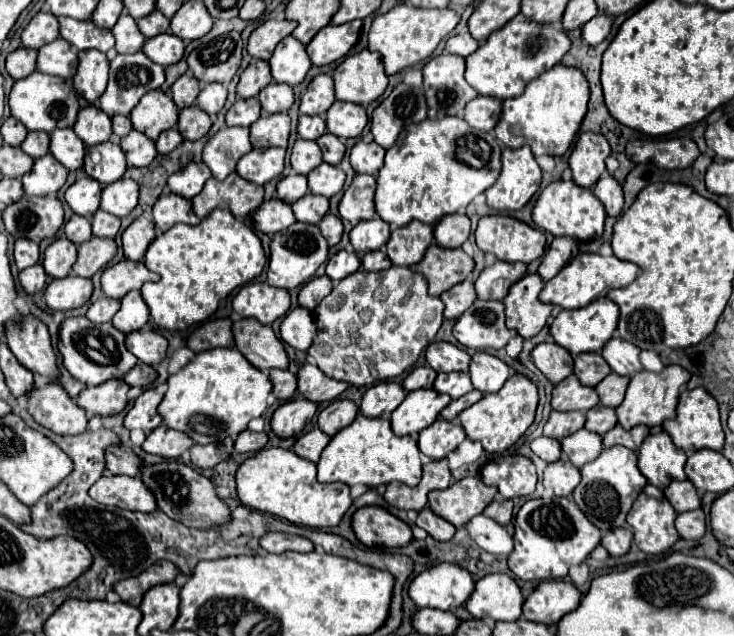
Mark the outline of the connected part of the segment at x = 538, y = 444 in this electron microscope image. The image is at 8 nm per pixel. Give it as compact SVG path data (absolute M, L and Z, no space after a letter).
M540 436L540 438L532 440L530 448L532 448L532 452L534 452L538 458L542 458L542 460L548 462L548 464L560 460L560 456L562 456L560 442L554 440L554 438L548 438L548 436Z

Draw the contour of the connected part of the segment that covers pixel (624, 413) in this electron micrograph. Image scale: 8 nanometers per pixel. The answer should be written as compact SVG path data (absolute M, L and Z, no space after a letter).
M666 366L662 372L648 372L648 370L642 370L638 374L634 374L630 378L630 384L628 384L628 390L626 390L626 398L624 402L616 408L616 414L618 414L618 424L624 428L624 430L632 430L634 426L638 424L644 424L644 426L656 426L656 424L662 424L664 420L668 418L676 418L676 404L678 404L678 394L680 394L680 388L690 380L690 372L684 370L682 366Z

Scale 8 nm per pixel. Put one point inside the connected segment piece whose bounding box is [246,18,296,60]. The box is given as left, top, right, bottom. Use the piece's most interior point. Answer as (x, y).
(261, 44)

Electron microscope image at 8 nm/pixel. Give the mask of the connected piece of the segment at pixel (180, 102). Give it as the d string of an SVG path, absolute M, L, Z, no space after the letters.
M182 74L174 84L172 84L172 98L176 106L182 110L186 106L192 106L200 94L200 82L190 74Z

